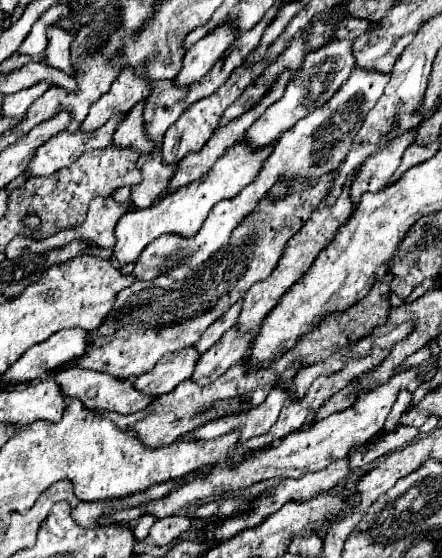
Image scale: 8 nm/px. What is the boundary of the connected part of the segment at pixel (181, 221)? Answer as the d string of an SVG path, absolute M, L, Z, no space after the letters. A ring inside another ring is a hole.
M236 141L214 163L214 167L206 175L202 175L200 179L196 179L188 187L182 187L182 189L176 189L176 191L168 193L164 199L160 199L158 203L154 203L148 209L138 209L138 211L124 213L120 217L116 229L114 229L116 245L112 247L112 259L118 261L120 267L126 265L126 263L134 263L138 259L138 255L142 253L142 249L150 241L154 241L156 237L160 237L164 233L176 233L176 235L182 235L182 237L196 235L196 231L204 223L208 211L220 199L230 199L232 195L238 195L240 189L246 187L256 177L256 171L260 171L260 163L264 161L264 155L268 155L270 149L272 149L272 143L262 147L262 149L250 149L242 141Z

